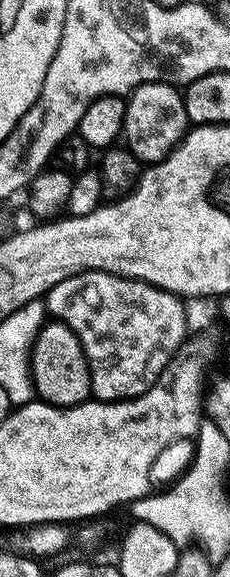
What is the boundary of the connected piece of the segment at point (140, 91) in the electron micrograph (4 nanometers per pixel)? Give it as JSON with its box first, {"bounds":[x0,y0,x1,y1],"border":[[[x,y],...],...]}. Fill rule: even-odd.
{"bounds":[122,82,189,164],"border":[[[169,82],[141,84],[126,99],[122,141],[140,163],[154,164],[171,153],[189,129],[182,93]]]}

